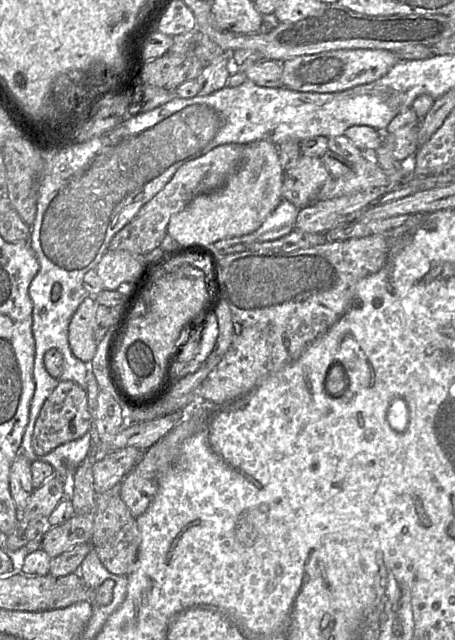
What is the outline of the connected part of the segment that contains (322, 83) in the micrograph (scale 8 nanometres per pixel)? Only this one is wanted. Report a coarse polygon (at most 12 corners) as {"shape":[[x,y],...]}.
{"shape":[[381,49],[333,50],[282,63],[297,92],[341,92],[400,60]]}

